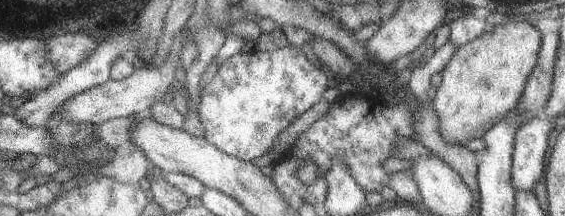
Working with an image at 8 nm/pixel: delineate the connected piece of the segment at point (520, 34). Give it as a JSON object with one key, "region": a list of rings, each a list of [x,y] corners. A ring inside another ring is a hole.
{"region":[[[509,19],[488,28],[479,37],[461,45],[441,71],[441,85],[431,101],[439,120],[438,133],[444,142],[467,147],[468,142],[482,138],[501,118],[513,110],[525,89],[525,83],[535,69],[541,45],[541,32],[523,19]]]}

